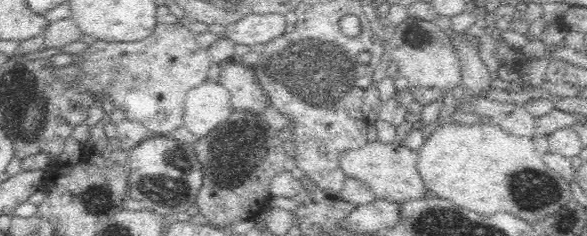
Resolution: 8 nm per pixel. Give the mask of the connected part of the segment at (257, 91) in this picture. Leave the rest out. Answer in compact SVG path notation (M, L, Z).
M239 59L228 61L221 65L219 82L230 92L231 106L234 110L263 115L268 100L256 79L253 66L246 66L240 63Z

